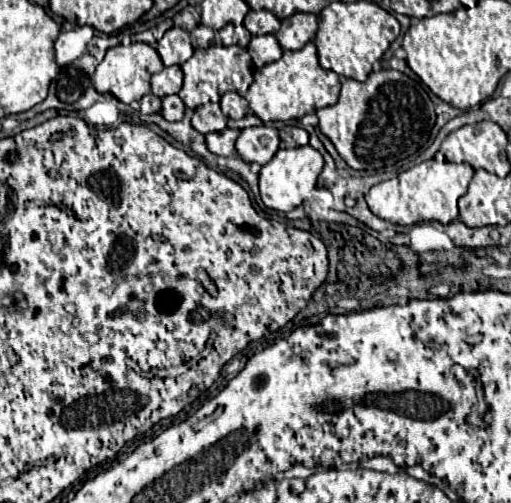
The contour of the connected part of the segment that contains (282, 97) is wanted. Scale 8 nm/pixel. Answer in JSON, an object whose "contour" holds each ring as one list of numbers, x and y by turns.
{"contour":[[308,42,302,50,286,50,280,60,266,64,254,74,254,82,244,94,252,112,264,120,298,120,304,114,316,112,318,108,336,104,340,94,340,76,332,70,324,70,318,64,318,54,314,42]]}

